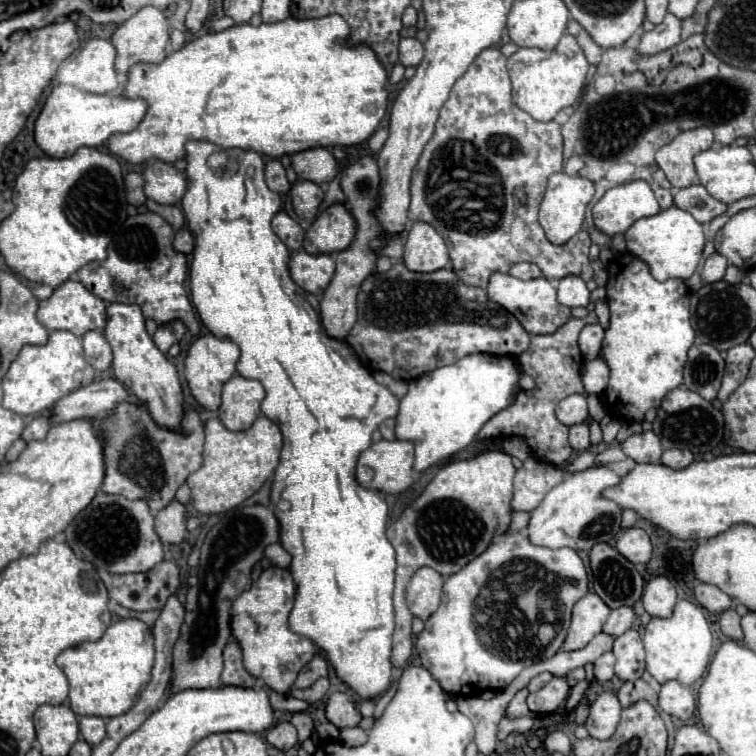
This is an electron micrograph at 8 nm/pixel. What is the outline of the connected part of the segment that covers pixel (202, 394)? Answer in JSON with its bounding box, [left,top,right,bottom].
[184,334,240,410]

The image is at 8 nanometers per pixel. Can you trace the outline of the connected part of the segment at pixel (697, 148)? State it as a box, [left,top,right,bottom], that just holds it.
[656,128,714,188]

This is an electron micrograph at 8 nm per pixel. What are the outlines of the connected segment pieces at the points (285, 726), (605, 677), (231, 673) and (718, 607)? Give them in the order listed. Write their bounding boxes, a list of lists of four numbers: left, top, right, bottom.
[[266,722,298,750],[594,652,614,682],[222,640,256,688],[694,584,732,612]]

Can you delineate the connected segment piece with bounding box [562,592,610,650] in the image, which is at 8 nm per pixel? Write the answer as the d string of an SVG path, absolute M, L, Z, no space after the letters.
M586 594L572 612L572 624L564 642L564 650L584 648L596 634L602 632L602 626L610 614L610 608L594 594Z

